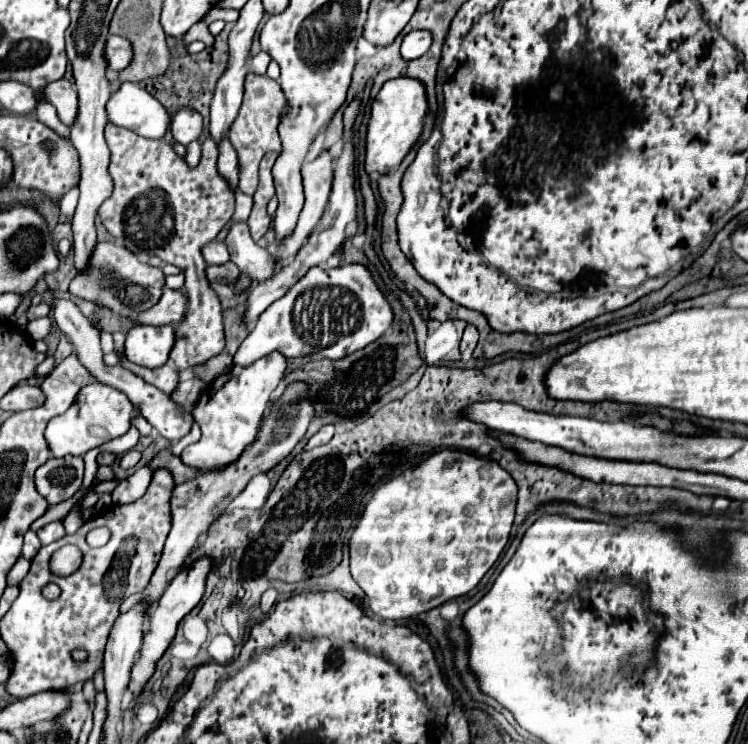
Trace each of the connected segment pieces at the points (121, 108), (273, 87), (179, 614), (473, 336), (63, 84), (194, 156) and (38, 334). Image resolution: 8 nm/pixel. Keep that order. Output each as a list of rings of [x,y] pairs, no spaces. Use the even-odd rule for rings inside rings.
[[[127,83],[107,101],[107,117],[111,123],[127,127],[149,139],[163,139],[171,127],[167,109],[141,85]]]
[[[249,73],[245,77],[243,105],[239,117],[235,119],[235,125],[231,127],[231,145],[239,157],[239,189],[245,195],[253,195],[257,189],[257,169],[263,155],[269,151],[281,153],[281,137],[277,127],[285,111],[287,111],[287,99],[277,81],[255,73]]]
[[[201,555],[199,559],[195,559],[195,565],[181,569],[181,571],[177,573],[177,577],[171,581],[171,585],[167,587],[167,591],[163,593],[159,605],[153,609],[153,613],[151,613],[151,617],[149,617],[149,629],[147,629],[147,633],[145,633],[145,637],[143,637],[141,659],[135,663],[133,673],[131,673],[133,677],[131,677],[131,685],[129,685],[129,689],[131,689],[135,695],[139,695],[139,693],[143,691],[145,683],[147,683],[149,677],[153,675],[153,671],[155,671],[155,663],[157,663],[157,659],[165,653],[165,649],[169,647],[171,639],[175,637],[175,631],[177,631],[179,621],[181,621],[191,609],[195,609],[195,607],[199,605],[199,601],[203,599],[203,593],[205,593],[205,581],[207,581],[207,575],[209,575],[211,569],[213,569],[213,563],[215,563],[213,557],[209,557],[209,555]]]
[[[467,325],[463,339],[461,339],[461,361],[469,361],[473,357],[473,349],[477,345],[479,339],[479,331],[475,325]]]
[[[65,77],[59,79],[59,81],[53,81],[45,89],[45,97],[57,109],[59,119],[67,127],[73,127],[73,123],[77,119],[77,113],[79,113],[79,97],[77,97],[75,85]]]
[[[193,141],[193,145],[187,147],[187,155],[185,155],[185,161],[189,163],[189,167],[197,167],[197,163],[201,161],[201,145],[199,141]]]
[[[49,317],[31,321],[31,337],[33,339],[45,339],[49,331],[51,331],[51,319]]]

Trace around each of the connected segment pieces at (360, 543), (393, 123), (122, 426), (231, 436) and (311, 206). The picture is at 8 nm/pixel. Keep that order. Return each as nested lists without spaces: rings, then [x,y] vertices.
[[[441,449],[441,451],[433,453],[429,459],[421,461],[415,469],[405,471],[399,477],[395,477],[395,479],[387,481],[385,485],[381,485],[375,491],[375,495],[371,497],[371,501],[365,505],[365,513],[363,513],[361,521],[357,523],[357,529],[353,531],[351,541],[349,541],[351,575],[357,581],[357,585],[365,591],[367,605],[371,607],[371,611],[377,617],[381,617],[381,619],[397,621],[397,619],[417,617],[419,613],[435,609],[435,607],[443,605],[449,599],[455,599],[459,595],[469,593],[483,579],[483,575],[491,569],[491,565],[497,561],[499,553],[507,545],[507,539],[509,539],[509,533],[511,533],[511,525],[513,525],[513,517],[515,517],[515,501],[517,501],[517,485],[515,485],[513,477],[505,469],[501,469],[497,461],[493,461],[489,457],[473,455],[471,451],[463,451],[463,449]]]
[[[397,77],[387,81],[377,99],[371,105],[371,121],[367,129],[367,157],[365,157],[365,171],[373,173],[387,173],[395,169],[413,145],[421,139],[423,133],[423,117],[427,115],[427,89],[425,83],[413,77]]]
[[[99,381],[83,387],[79,391],[79,397],[71,409],[59,417],[53,417],[47,425],[45,437],[51,449],[53,457],[65,457],[65,455],[85,455],[87,451],[115,439],[127,433],[129,421],[131,421],[133,403],[127,399],[127,395],[119,389],[111,389],[109,385],[103,385]]]
[[[273,351],[271,355],[257,359],[249,367],[233,365],[229,373],[217,377],[211,385],[207,385],[193,409],[193,417],[201,427],[201,439],[183,449],[181,459],[185,461],[185,465],[197,467],[199,471],[209,471],[237,461],[239,453],[243,453],[243,449],[255,439],[269,395],[283,379],[285,367],[285,355]]]
[[[323,151],[315,161],[303,165],[303,187],[305,187],[305,207],[299,215],[295,233],[281,241],[281,257],[287,259],[295,255],[305,243],[307,235],[323,217],[325,205],[329,201],[333,183],[333,157],[329,151]]]

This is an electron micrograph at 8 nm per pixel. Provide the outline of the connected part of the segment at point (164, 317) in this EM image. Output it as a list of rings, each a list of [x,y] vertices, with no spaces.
[[[165,289],[155,307],[137,317],[137,323],[145,325],[171,325],[185,319],[187,295],[181,289]]]

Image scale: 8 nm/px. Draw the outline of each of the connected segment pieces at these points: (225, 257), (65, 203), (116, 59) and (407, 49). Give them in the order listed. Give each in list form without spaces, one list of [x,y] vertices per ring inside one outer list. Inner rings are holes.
[[[213,241],[211,245],[205,245],[205,247],[203,247],[203,259],[205,259],[209,265],[223,265],[223,263],[229,261],[229,251],[227,251],[225,243]]]
[[[75,187],[75,189],[71,189],[71,191],[63,197],[63,201],[61,201],[61,217],[65,217],[67,223],[73,221],[75,207],[77,207],[77,197],[79,197],[79,191],[77,191],[77,187]]]
[[[109,37],[105,43],[105,61],[107,69],[119,71],[125,69],[131,61],[131,43],[123,37]]]
[[[421,29],[421,31],[411,31],[409,35],[405,35],[403,45],[401,45],[401,55],[405,59],[417,59],[423,53],[427,53],[431,47],[431,33]]]

